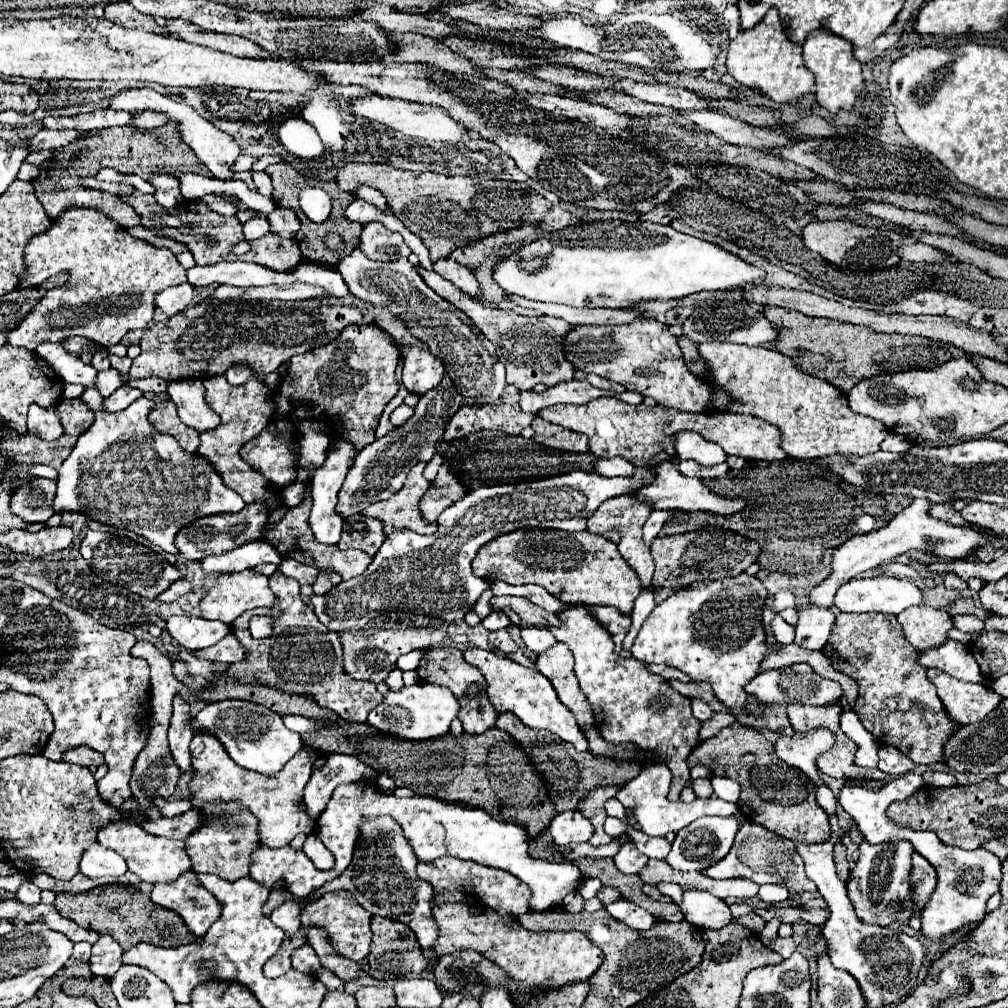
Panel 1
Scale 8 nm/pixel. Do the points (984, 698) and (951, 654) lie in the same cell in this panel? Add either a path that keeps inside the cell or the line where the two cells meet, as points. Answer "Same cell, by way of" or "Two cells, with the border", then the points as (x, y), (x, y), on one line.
Two cells, with the border (928, 668), (942, 669), (947, 675), (961, 681), (987, 684)

